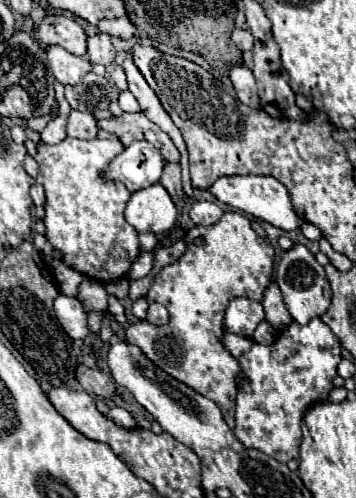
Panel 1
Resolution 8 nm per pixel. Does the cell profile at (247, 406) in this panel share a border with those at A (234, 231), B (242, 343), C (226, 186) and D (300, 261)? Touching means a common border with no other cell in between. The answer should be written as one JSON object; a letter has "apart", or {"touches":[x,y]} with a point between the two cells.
{"A":{"touches":[237,392]},"B":{"touches":[246,351]},"C":"apart","D":{"touches":[307,322]}}

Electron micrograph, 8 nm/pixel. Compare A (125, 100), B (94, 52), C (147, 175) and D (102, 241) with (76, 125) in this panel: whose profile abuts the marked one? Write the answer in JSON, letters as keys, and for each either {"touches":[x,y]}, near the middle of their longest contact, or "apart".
{"A":"apart","B":"apart","C":"apart","D":{"touches":[82,138]}}

